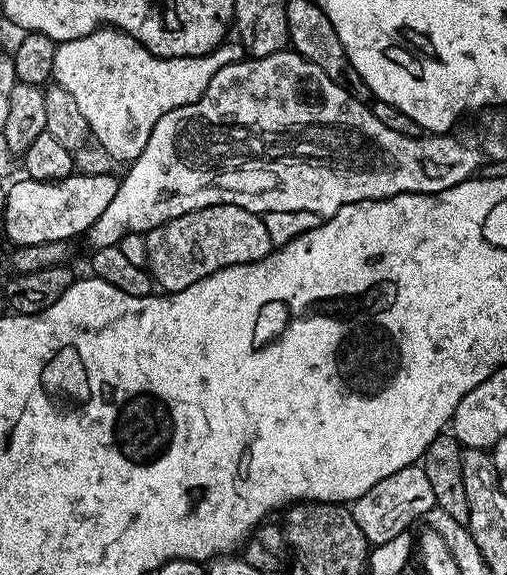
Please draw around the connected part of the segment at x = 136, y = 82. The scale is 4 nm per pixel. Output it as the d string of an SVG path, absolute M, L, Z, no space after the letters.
M100 29L85 37L77 37L73 41L65 41L56 46L53 79L57 86L65 89L73 97L73 101L77 101L77 109L81 109L94 142L100 143L111 154L112 160L130 161L139 156L141 149L145 149L145 141L149 141L153 125L157 125L157 121L161 121L165 113L196 103L205 93L209 81L213 81L213 73L217 73L217 69L225 69L225 65L239 62L244 55L242 43L224 41L204 55L162 59L160 55L154 55L149 49L145 49L145 45L141 45L124 31Z

